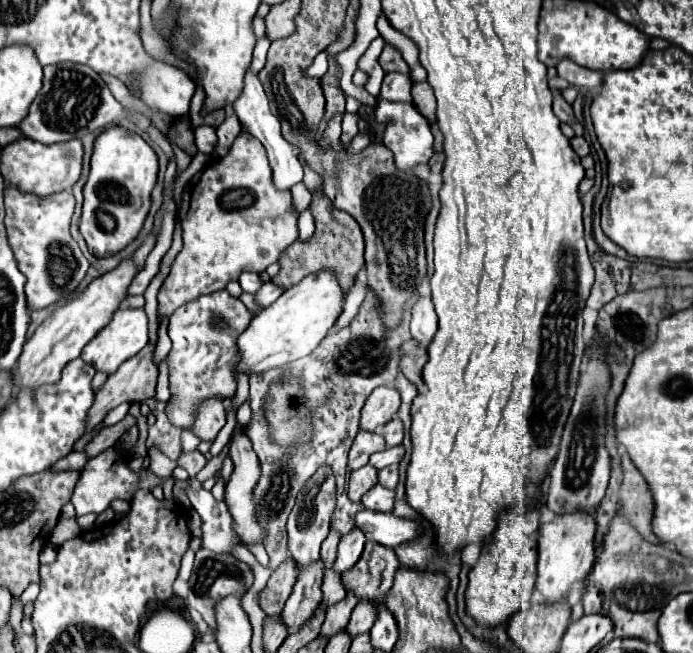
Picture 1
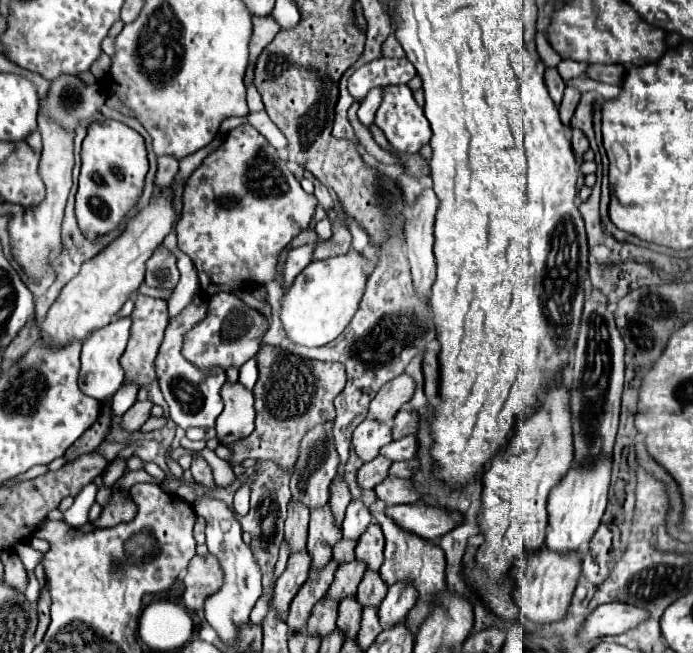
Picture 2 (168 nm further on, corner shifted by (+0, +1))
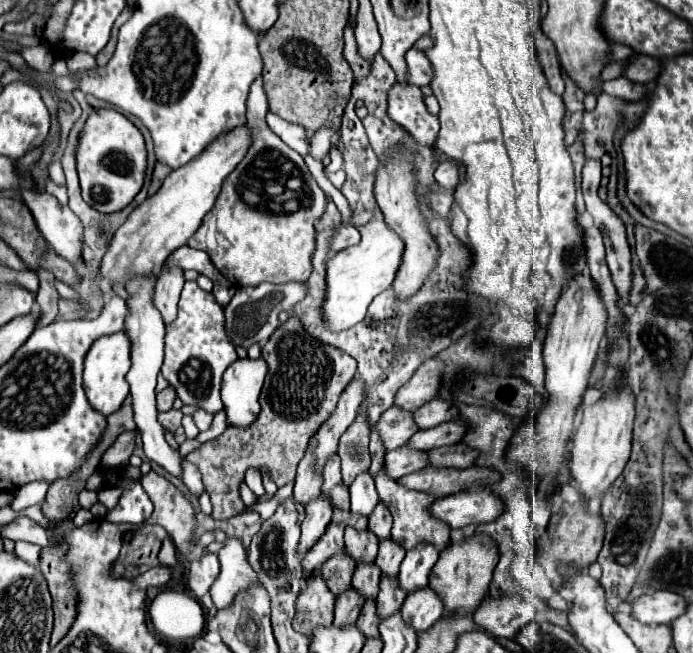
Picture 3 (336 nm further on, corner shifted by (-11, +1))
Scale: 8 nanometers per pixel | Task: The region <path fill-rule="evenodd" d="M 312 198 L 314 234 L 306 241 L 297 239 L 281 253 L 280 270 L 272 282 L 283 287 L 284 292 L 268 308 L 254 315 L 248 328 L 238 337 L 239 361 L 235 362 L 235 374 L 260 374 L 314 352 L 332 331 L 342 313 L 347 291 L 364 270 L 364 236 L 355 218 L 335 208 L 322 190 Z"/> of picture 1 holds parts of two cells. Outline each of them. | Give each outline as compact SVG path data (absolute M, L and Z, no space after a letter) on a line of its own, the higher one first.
M322 190L318 191L312 198L310 209L316 226L314 234L306 241L297 239L281 253L278 260L280 270L273 277L272 282L283 287L284 290L288 290L294 284L304 280L308 274L331 270L335 272L341 288L347 293L354 284L356 276L364 270L364 236L355 218L348 212L335 208L324 196Z
M331 270L308 274L304 280L284 290L273 304L254 315L248 328L238 337L239 361L235 362L235 374L246 372L252 376L307 357L332 331L345 298L346 293Z

